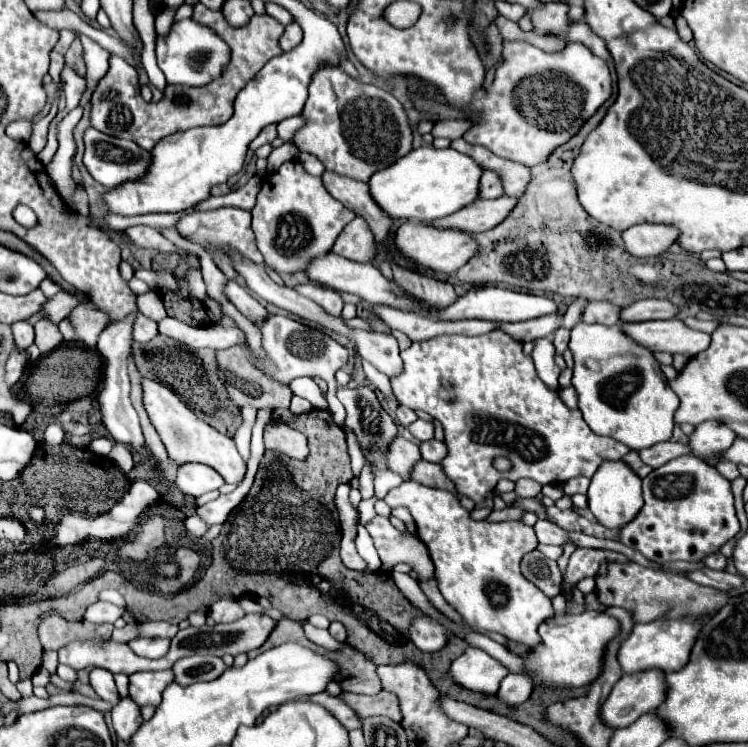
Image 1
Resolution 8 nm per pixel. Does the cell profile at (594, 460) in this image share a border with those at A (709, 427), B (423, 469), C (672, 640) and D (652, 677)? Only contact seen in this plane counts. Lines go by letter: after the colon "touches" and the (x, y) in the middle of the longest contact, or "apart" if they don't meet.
A: apart
B: touches (447, 477)
C: apart
D: apart

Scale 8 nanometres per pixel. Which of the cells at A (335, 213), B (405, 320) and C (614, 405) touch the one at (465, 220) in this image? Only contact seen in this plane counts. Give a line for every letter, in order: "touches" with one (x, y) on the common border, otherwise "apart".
A: apart
B: apart
C: apart

